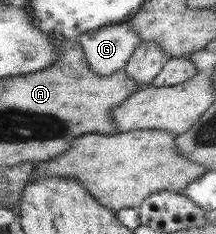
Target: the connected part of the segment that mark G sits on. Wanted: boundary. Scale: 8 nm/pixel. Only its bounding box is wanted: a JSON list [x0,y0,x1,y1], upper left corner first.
[74,23,140,77]

